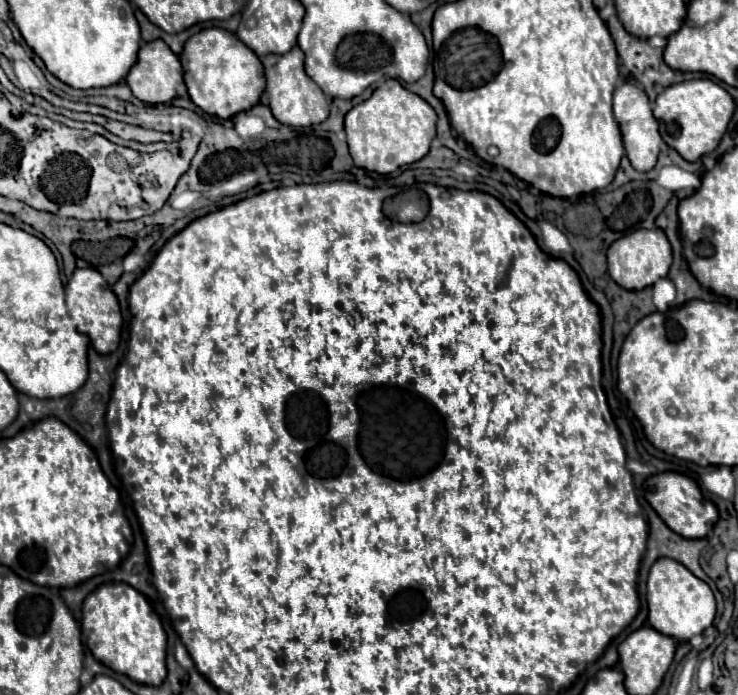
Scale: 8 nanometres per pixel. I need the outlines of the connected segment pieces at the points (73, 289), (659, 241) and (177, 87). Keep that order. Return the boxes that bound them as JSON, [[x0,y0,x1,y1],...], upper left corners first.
[[65,268,123,354],[607,228,673,290],[127,40,187,104]]

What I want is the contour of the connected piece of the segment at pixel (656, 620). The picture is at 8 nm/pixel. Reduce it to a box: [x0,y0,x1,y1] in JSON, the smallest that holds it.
[647,558,715,642]

